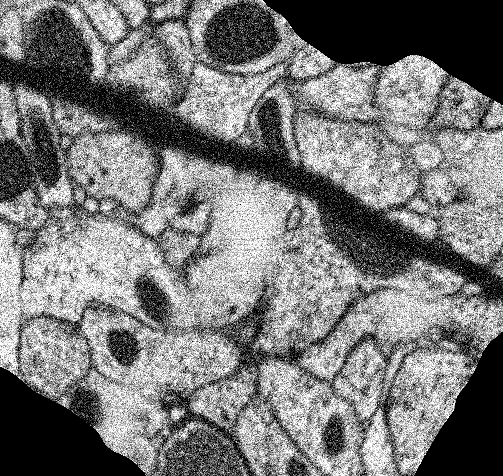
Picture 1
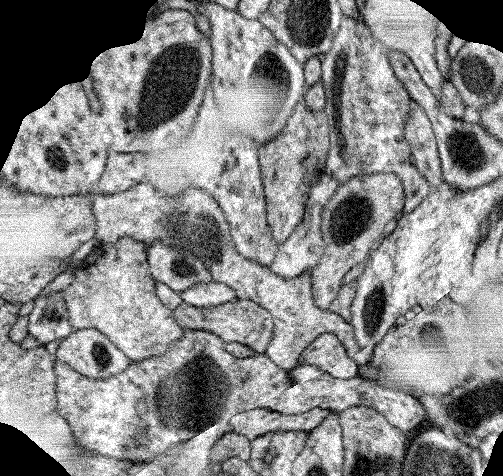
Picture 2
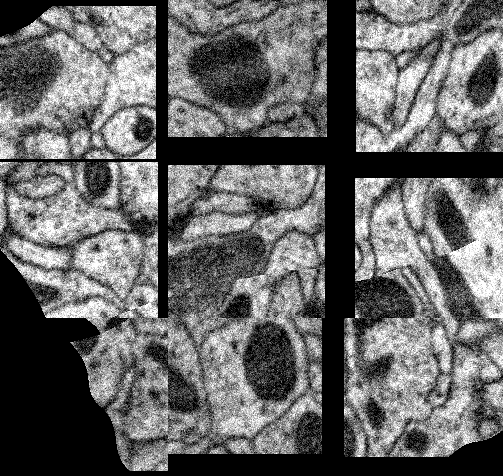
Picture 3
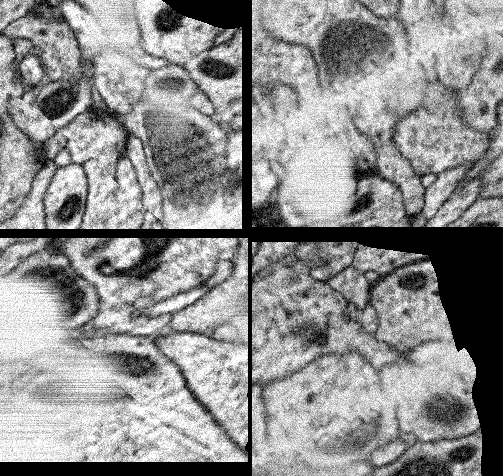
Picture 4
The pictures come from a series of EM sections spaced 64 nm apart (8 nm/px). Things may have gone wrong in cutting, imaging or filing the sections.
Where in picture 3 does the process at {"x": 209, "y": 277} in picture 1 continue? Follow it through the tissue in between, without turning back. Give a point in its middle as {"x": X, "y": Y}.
{"x": 410, "y": 77}

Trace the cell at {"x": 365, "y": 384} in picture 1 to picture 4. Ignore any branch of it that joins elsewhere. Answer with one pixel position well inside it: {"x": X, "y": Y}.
{"x": 317, "y": 131}

